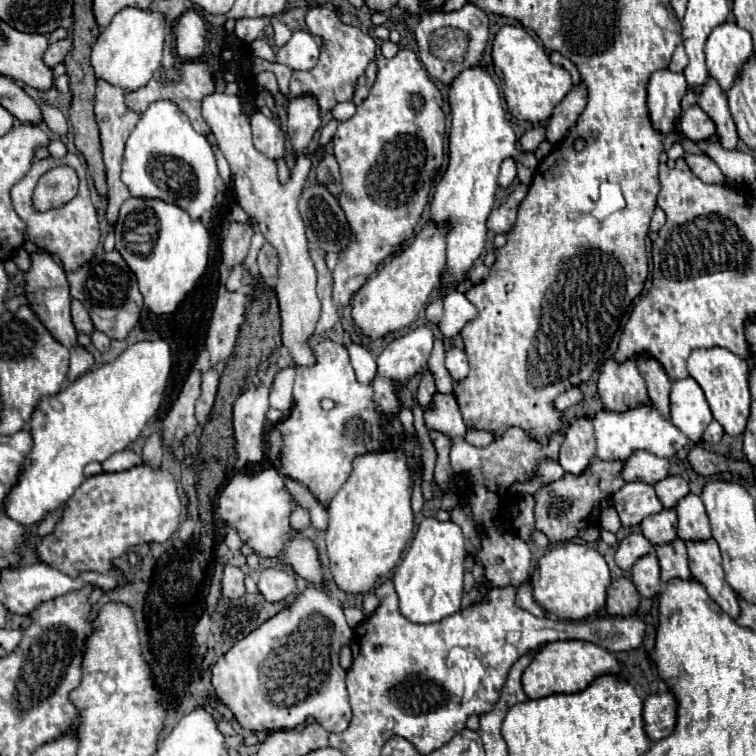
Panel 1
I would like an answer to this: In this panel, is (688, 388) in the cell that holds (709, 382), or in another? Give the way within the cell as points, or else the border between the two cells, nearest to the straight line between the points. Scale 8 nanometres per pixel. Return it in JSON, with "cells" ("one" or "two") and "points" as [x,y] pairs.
{"cells":"two","points":[[689,375],[700,384],[700,388],[704,391],[713,419]]}

